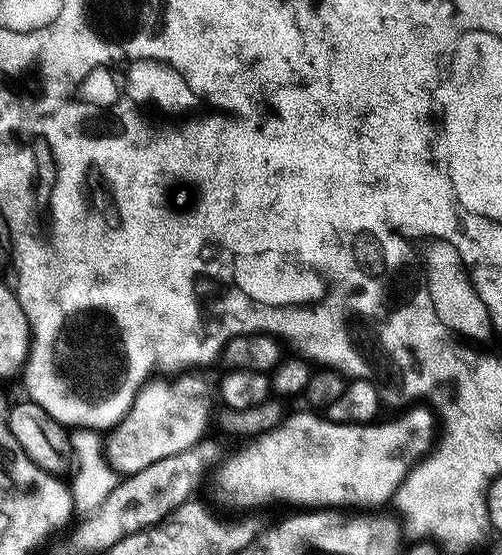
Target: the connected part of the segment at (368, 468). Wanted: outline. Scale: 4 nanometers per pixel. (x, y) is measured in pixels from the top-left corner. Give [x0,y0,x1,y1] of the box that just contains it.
[221,404,436,508]

